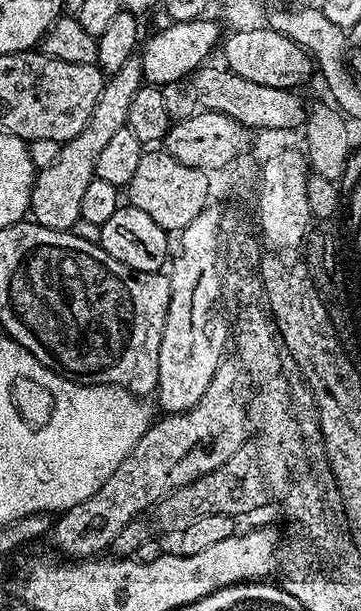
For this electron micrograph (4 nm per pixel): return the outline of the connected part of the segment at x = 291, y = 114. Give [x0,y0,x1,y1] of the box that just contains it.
[188,66,304,132]

